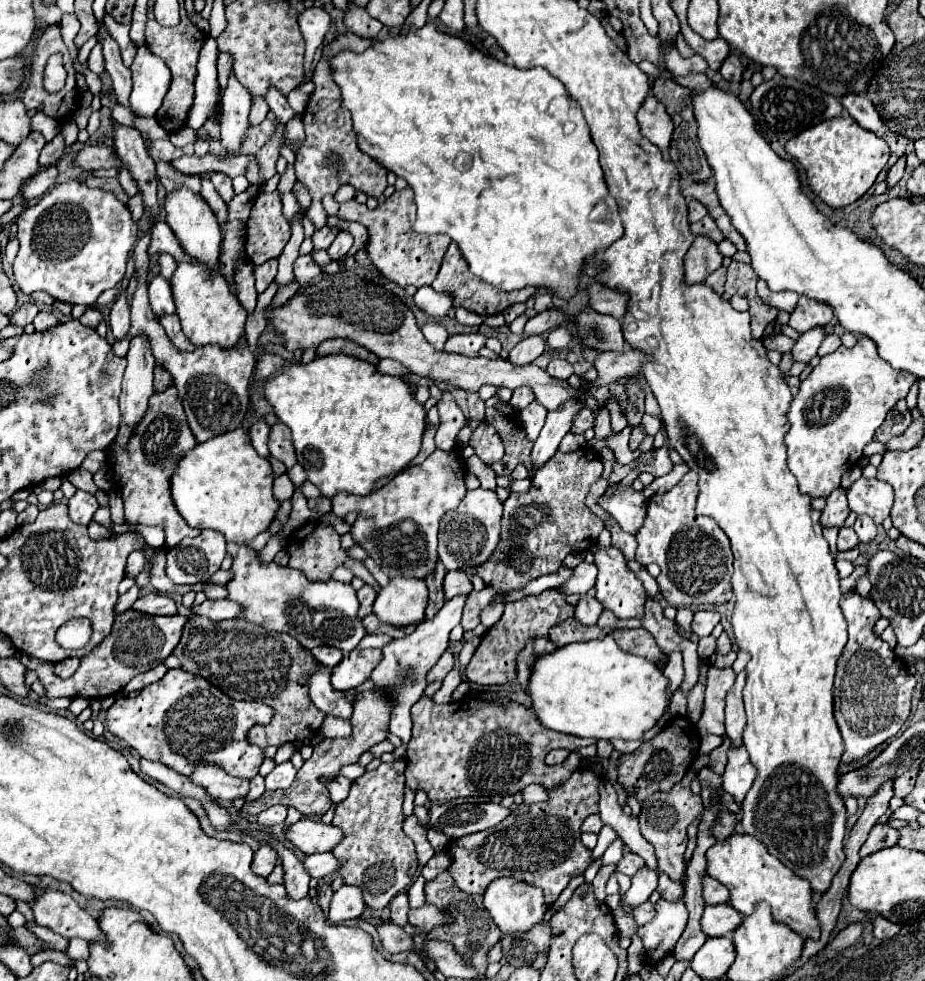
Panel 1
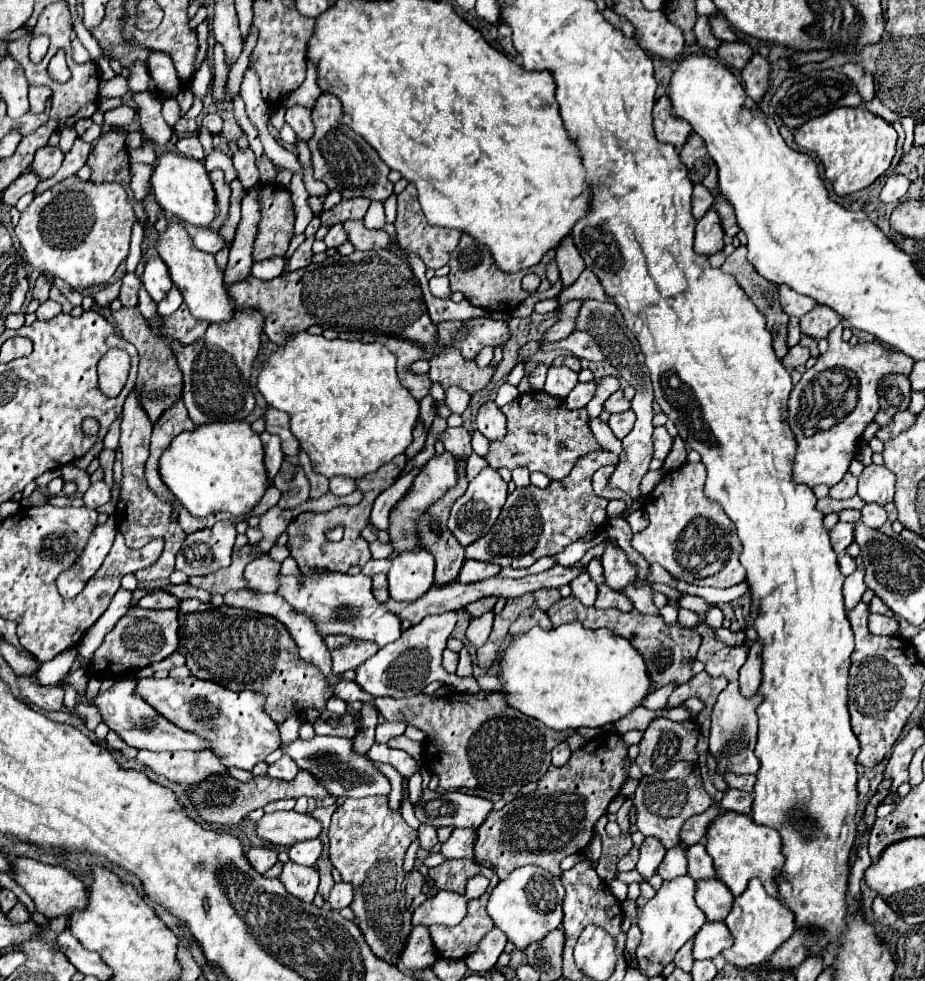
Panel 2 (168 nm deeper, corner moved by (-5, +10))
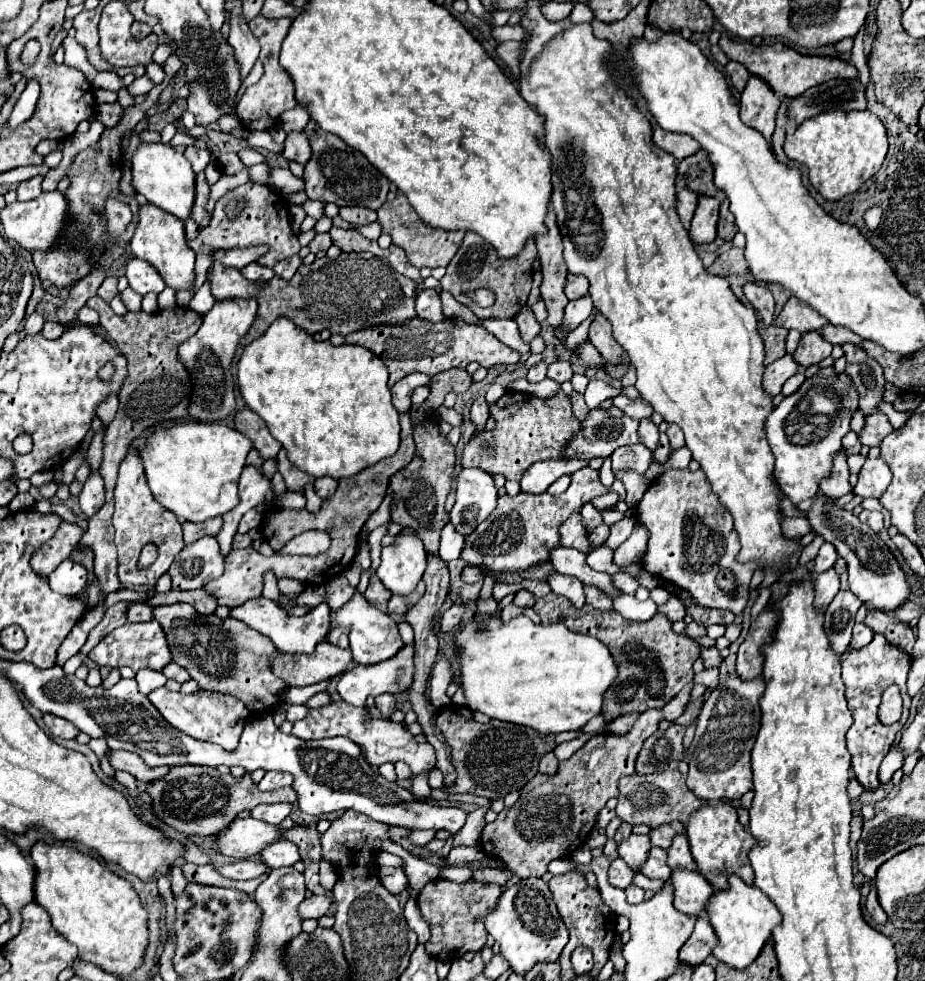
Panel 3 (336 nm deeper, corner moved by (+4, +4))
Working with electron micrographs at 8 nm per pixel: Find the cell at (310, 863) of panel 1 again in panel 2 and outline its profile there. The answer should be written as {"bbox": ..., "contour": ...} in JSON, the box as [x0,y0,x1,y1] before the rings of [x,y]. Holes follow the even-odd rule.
{"bbox":[288,839,322,865],"contour":[[[308,839],[308,841],[298,841],[294,845],[290,845],[288,849],[288,857],[290,861],[298,863],[298,865],[314,865],[320,857],[322,851],[322,843],[320,839]]]}

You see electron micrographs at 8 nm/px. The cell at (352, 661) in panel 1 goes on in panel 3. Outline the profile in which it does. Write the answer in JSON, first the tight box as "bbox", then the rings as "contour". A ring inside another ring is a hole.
{"bbox":[273,641,353,685],"contour":[[[321,641],[311,655],[287,655],[279,653],[273,657],[273,673],[287,685],[313,685],[335,675],[341,675],[353,661],[351,649],[341,649]]]}

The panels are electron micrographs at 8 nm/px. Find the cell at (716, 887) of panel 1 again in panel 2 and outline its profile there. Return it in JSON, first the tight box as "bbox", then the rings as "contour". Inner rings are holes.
{"bbox":[686,843,714,879],"contour":[[[702,843],[690,845],[686,851],[686,859],[688,859],[688,875],[692,879],[710,879],[714,877],[714,867],[712,867],[712,859],[706,853]]]}

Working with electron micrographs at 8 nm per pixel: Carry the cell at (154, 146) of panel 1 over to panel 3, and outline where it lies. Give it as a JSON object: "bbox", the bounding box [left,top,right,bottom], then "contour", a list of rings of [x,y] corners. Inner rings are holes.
{"bbox":[185,145,209,173],"contour":[[[189,145],[189,147],[185,149],[185,157],[193,163],[193,171],[195,171],[195,173],[203,171],[203,169],[207,167],[207,163],[209,163],[209,151],[207,151],[207,149],[197,149],[197,147],[193,147],[193,145]]]}

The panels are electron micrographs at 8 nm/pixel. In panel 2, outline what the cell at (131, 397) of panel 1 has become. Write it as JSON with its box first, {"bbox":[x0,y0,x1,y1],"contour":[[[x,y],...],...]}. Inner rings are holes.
{"bbox":[116,391,186,581],"contour":[[[132,391],[128,395],[128,399],[124,403],[124,411],[122,411],[120,449],[124,453],[124,459],[122,459],[124,469],[122,469],[122,493],[120,493],[120,501],[116,505],[116,523],[118,523],[118,531],[126,539],[126,547],[130,547],[130,549],[140,549],[156,537],[164,537],[164,541],[166,541],[164,553],[158,559],[158,563],[134,573],[134,577],[138,581],[152,581],[152,579],[170,577],[170,573],[174,571],[176,553],[186,539],[186,533],[182,531],[178,521],[172,521],[172,511],[174,511],[172,505],[168,505],[162,497],[152,493],[146,479],[144,479],[144,465],[146,465],[146,459],[150,455],[150,451],[148,451],[150,435],[152,435],[152,423],[148,419],[148,415],[142,411],[142,407],[138,405],[138,395]]]}

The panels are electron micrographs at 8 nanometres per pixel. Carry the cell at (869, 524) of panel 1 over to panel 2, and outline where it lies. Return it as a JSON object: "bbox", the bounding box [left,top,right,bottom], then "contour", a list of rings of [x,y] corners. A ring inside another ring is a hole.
{"bbox":[862,503,886,527],"contour":[[[868,503],[864,505],[862,509],[862,521],[868,525],[868,527],[882,527],[886,523],[886,509],[882,505],[874,505],[874,503]]]}

